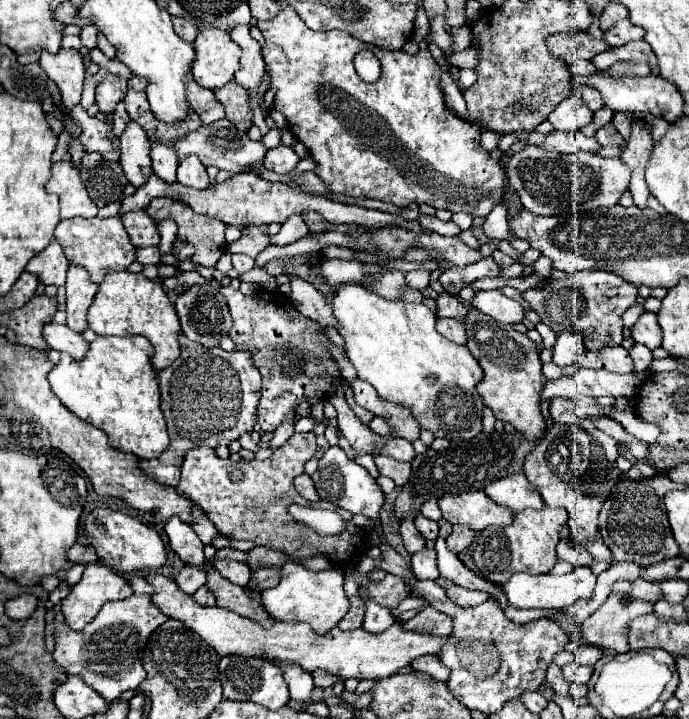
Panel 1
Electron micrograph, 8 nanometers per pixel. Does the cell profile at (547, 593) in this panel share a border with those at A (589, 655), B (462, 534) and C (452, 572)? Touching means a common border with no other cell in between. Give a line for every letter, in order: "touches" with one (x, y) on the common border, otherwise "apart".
A: apart
B: apart
C: touches (504, 594)

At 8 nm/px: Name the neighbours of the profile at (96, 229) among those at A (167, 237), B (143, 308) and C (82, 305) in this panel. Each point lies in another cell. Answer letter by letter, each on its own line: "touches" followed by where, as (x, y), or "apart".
A: apart
B: touches (112, 271)
C: touches (87, 271)

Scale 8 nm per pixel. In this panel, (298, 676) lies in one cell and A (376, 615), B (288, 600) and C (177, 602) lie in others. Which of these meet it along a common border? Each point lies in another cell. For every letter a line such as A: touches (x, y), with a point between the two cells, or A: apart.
A: apart
B: apart
C: touches (292, 662)

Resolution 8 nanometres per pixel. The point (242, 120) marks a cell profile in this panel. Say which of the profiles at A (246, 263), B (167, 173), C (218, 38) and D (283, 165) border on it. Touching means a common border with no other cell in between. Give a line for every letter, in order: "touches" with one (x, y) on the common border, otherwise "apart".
A: apart
B: apart
C: touches (224, 85)
D: apart

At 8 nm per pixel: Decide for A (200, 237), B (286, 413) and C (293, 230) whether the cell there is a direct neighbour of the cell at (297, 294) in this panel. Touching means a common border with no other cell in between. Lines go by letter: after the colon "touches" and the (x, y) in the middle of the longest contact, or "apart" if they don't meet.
A: apart
B: touches (303, 314)
C: apart

